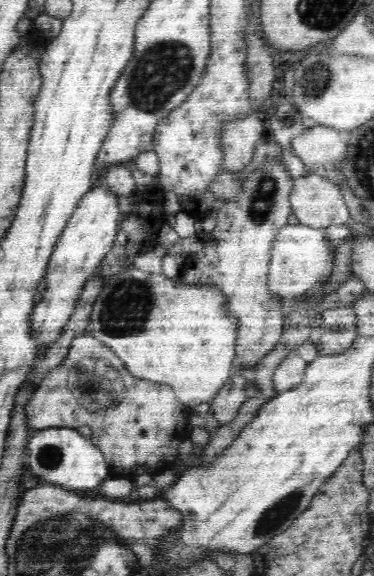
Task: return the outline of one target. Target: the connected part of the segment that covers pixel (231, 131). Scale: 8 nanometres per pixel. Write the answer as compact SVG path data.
M253 110L243 118L228 120L221 125L219 136L224 169L236 173L251 162L258 141L268 137L265 126L265 121Z

